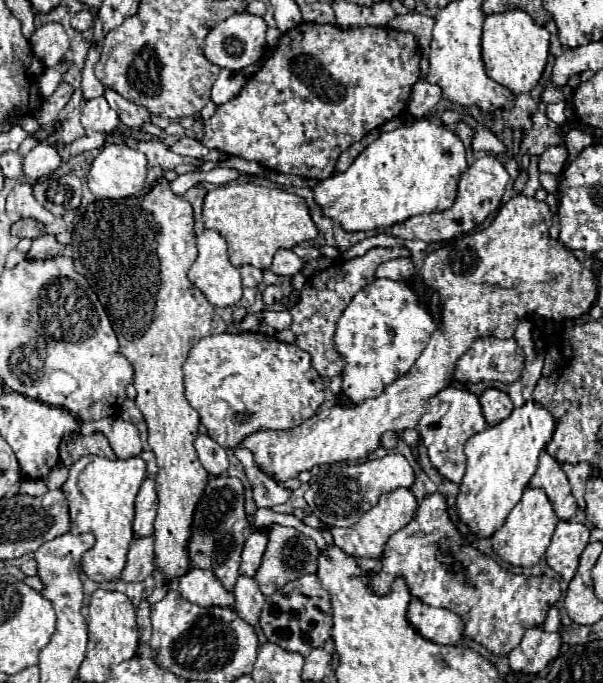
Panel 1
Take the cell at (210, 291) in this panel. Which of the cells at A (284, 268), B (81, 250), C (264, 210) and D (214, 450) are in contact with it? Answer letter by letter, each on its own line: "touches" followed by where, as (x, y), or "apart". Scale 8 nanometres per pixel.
A: apart
B: touches (191, 281)
C: touches (226, 245)
D: apart

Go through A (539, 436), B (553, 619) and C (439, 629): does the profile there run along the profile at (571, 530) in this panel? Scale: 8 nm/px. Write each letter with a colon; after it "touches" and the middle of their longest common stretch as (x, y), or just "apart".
A: apart
B: apart
C: apart

